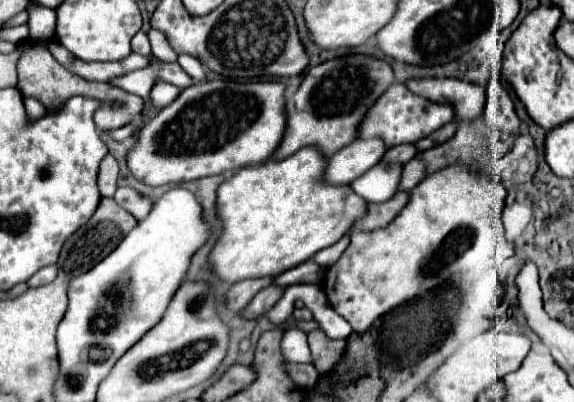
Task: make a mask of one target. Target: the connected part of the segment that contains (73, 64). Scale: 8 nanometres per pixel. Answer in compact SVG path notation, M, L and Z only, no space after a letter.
M48 41L48 51L68 71L72 71L74 75L88 79L88 81L110 81L110 79L122 77L134 69L142 69L148 63L148 59L138 53L132 53L132 55L128 55L120 61L112 61L112 63L86 63L86 61L76 59L74 55L70 55L70 51L66 51L66 47L62 47L58 41Z

